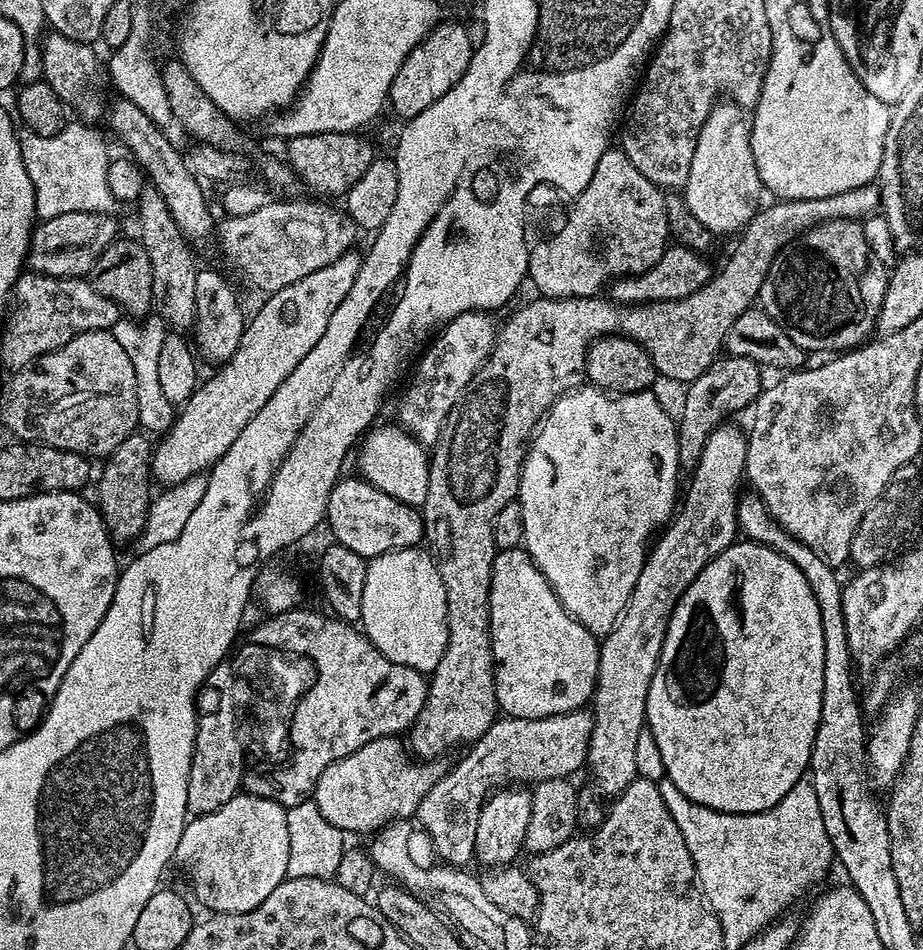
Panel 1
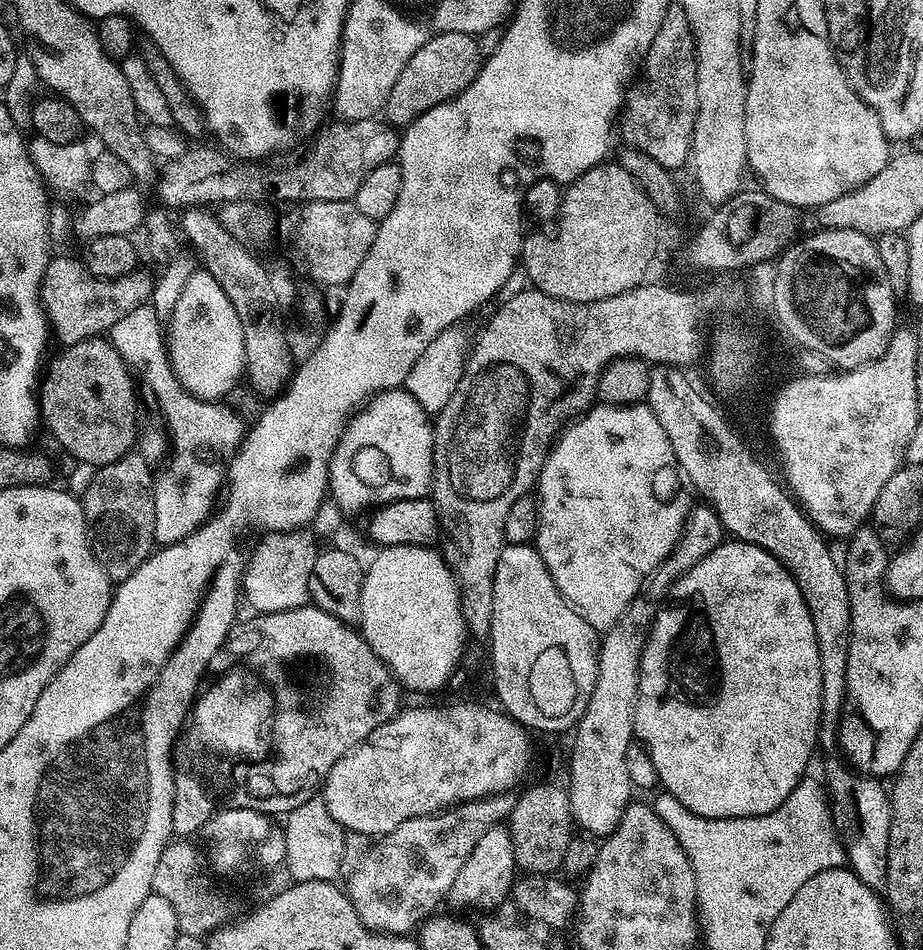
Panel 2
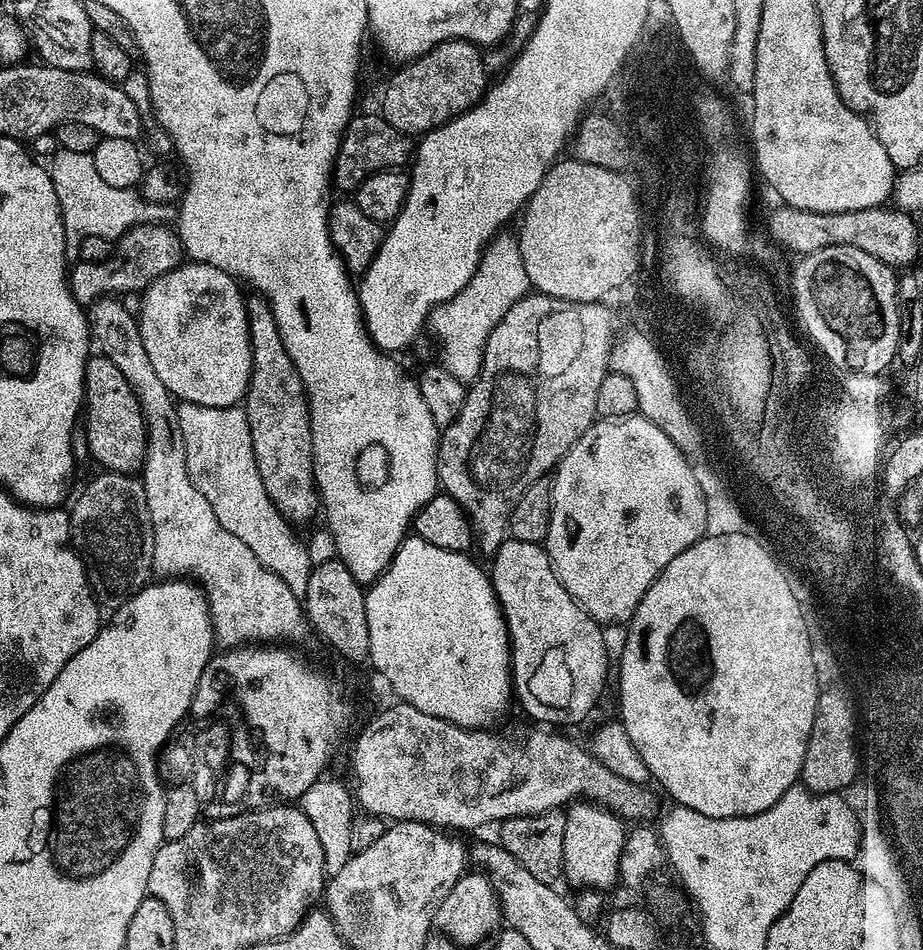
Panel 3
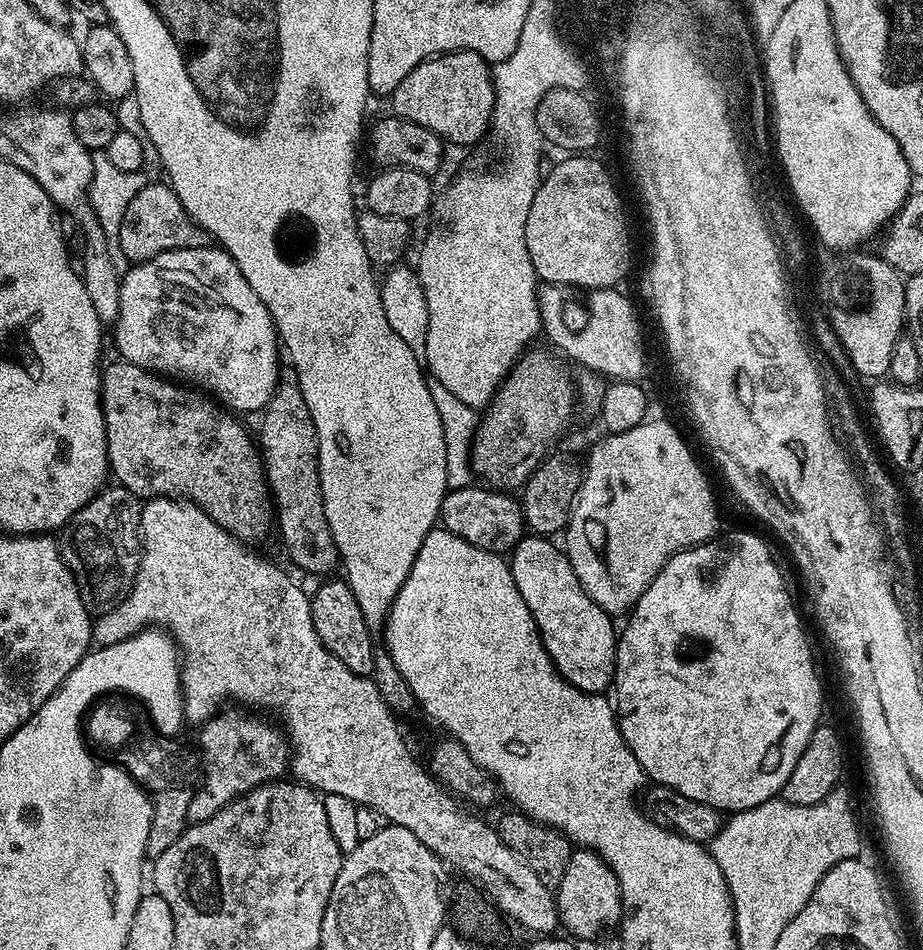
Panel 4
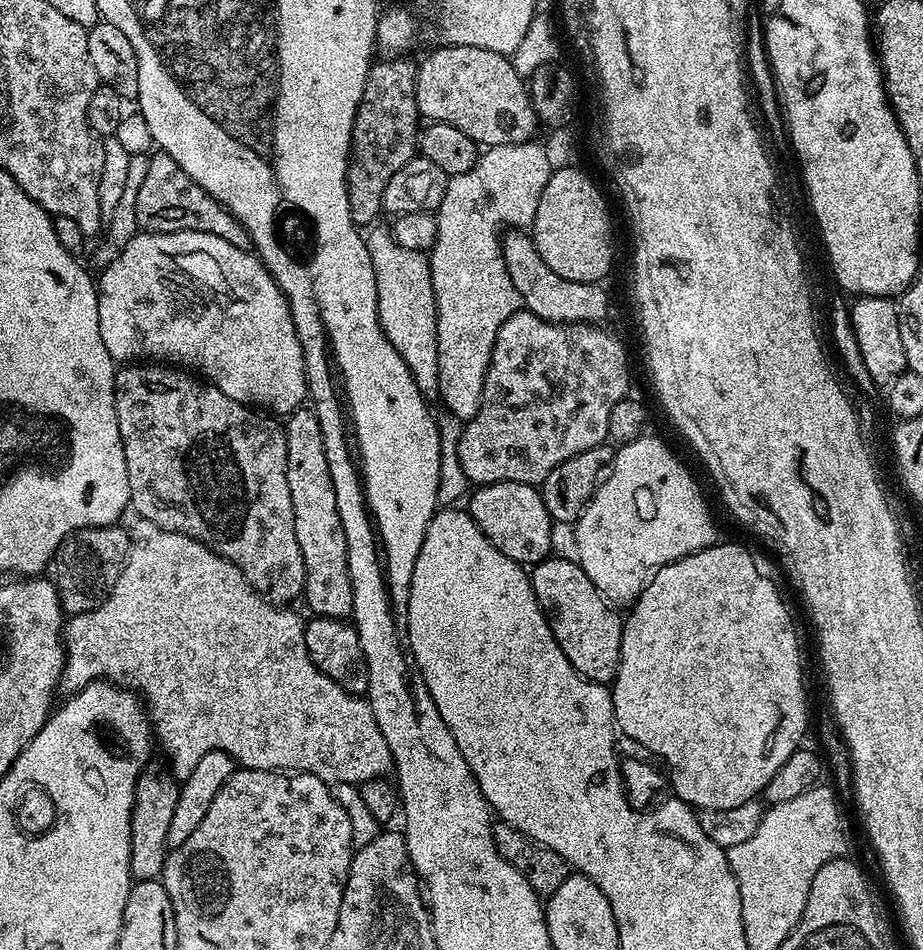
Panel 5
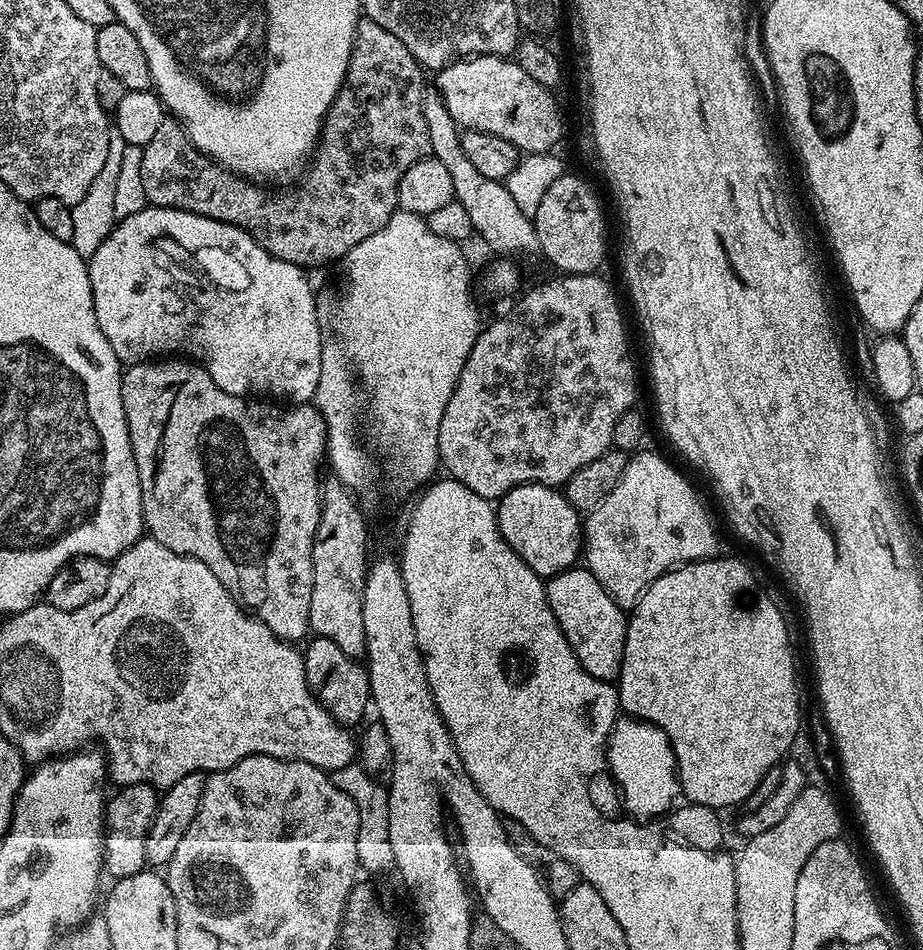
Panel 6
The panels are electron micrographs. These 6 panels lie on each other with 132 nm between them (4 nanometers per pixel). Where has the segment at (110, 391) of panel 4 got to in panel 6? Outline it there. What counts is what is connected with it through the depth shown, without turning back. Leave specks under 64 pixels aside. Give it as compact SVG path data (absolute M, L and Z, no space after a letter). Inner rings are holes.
M153 358L142 364L125 367L120 377L120 389L122 410L126 414L130 434L130 446L134 454L134 462L138 466L138 478L142 490L142 514L147 535L153 540L162 542L166 550L174 550L174 554L189 556L210 566L214 578L218 578L218 582L226 586L228 593L236 599L236 603L251 615L257 616L278 639L289 642L300 642L296 641L300 639L303 641L310 632L308 626L310 594L314 582L312 547L322 507L320 460L322 464L328 442L328 427L315 403L281 406L279 403L265 402L260 398L245 399L242 396L226 394L226 390L218 387L214 378L210 378L210 374L203 366L187 358Z

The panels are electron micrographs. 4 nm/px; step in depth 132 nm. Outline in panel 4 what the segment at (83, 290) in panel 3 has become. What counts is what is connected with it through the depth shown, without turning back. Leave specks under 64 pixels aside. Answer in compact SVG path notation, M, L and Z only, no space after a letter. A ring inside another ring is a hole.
M148 182L142 190L138 190L138 194L134 194L130 206L126 206L126 218L122 218L118 252L119 255L124 255L128 262L139 262L170 250L206 248L209 244L208 232L192 221L172 185L167 182Z

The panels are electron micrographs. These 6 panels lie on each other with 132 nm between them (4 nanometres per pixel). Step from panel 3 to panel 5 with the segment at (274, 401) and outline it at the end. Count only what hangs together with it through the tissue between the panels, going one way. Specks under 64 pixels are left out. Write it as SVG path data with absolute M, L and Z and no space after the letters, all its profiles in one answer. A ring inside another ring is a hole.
M301 406L287 417L288 424L283 425L284 437L286 438L286 482L290 486L290 502L294 502L294 538L298 538L298 550L302 550L302 562L304 563L304 590L302 600L308 603L309 613L317 616L329 616L335 620L342 620L352 615L352 603L354 602L354 590L350 582L350 570L348 569L348 547L346 546L346 530L340 525L338 514L338 498L334 494L334 482L330 478L330 462L326 462L326 450L320 423L315 411L311 407Z

